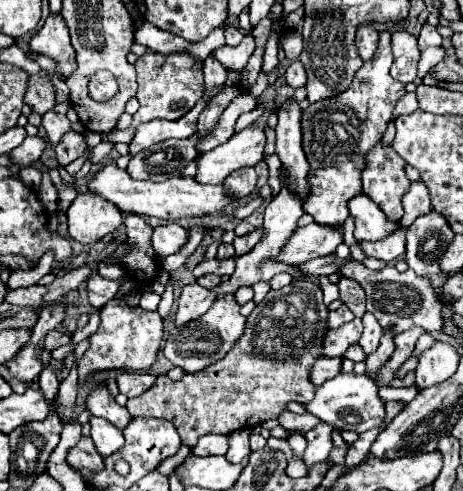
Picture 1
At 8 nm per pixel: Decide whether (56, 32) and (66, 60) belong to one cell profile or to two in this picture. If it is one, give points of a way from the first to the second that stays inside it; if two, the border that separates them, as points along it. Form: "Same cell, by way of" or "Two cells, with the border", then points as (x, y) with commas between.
Same cell, by way of (64, 46)

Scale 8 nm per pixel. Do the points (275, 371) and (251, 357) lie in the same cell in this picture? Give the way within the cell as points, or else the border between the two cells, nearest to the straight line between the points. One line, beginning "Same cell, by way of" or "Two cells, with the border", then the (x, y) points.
Same cell, by way of (263, 363)

